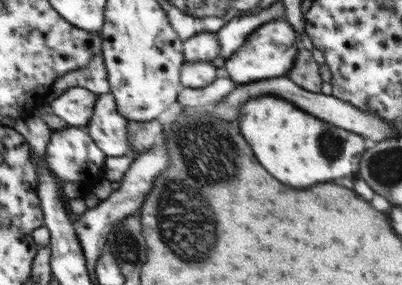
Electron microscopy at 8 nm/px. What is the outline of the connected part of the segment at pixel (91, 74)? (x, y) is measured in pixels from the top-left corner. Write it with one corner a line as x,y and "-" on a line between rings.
104,55
97,56
88,67
69,72
66,76
59,78
54,88
53,97
62,96
71,88
89,88
99,95
107,95
113,92
111,77

